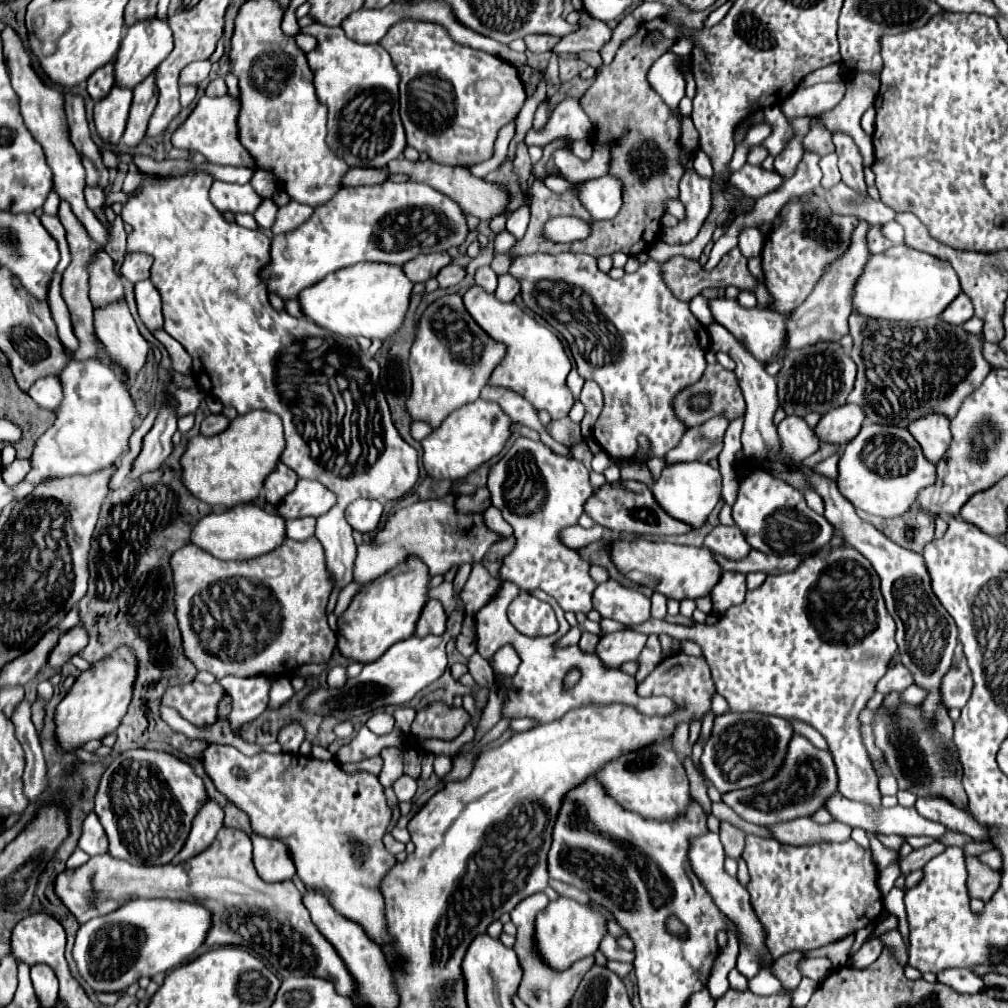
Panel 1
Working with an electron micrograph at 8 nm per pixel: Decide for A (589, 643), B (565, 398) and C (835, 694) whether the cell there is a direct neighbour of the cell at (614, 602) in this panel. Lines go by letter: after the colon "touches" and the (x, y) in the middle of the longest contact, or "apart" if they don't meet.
A: apart
B: apart
C: touches (641, 622)

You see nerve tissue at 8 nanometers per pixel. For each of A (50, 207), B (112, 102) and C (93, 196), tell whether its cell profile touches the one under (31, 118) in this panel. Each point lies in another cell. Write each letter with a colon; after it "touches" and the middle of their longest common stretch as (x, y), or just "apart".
A: touches (56, 194)
B: apart
C: touches (92, 210)

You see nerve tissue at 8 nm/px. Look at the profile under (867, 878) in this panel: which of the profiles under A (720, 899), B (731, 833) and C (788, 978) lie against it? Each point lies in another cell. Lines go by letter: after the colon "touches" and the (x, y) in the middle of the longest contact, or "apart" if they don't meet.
A: touches (760, 922)
B: touches (743, 845)
C: touches (787, 952)

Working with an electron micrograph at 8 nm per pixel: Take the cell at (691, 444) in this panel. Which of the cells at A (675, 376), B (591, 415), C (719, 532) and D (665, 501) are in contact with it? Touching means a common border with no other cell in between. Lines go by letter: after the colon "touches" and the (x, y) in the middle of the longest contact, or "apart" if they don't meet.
A: touches (678, 442)
B: apart
C: apart
D: touches (688, 461)

